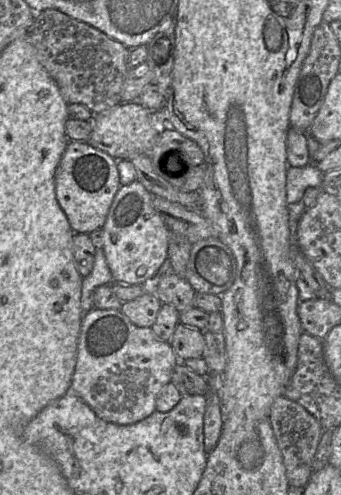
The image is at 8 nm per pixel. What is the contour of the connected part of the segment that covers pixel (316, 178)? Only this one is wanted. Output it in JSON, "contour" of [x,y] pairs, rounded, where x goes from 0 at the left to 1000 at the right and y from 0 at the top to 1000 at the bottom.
{"contour":[[[924,333],[889,337],[845,335],[839,352],[839,408],[862,412],[886,404],[891,388],[906,378],[944,380],[950,349]]]}

